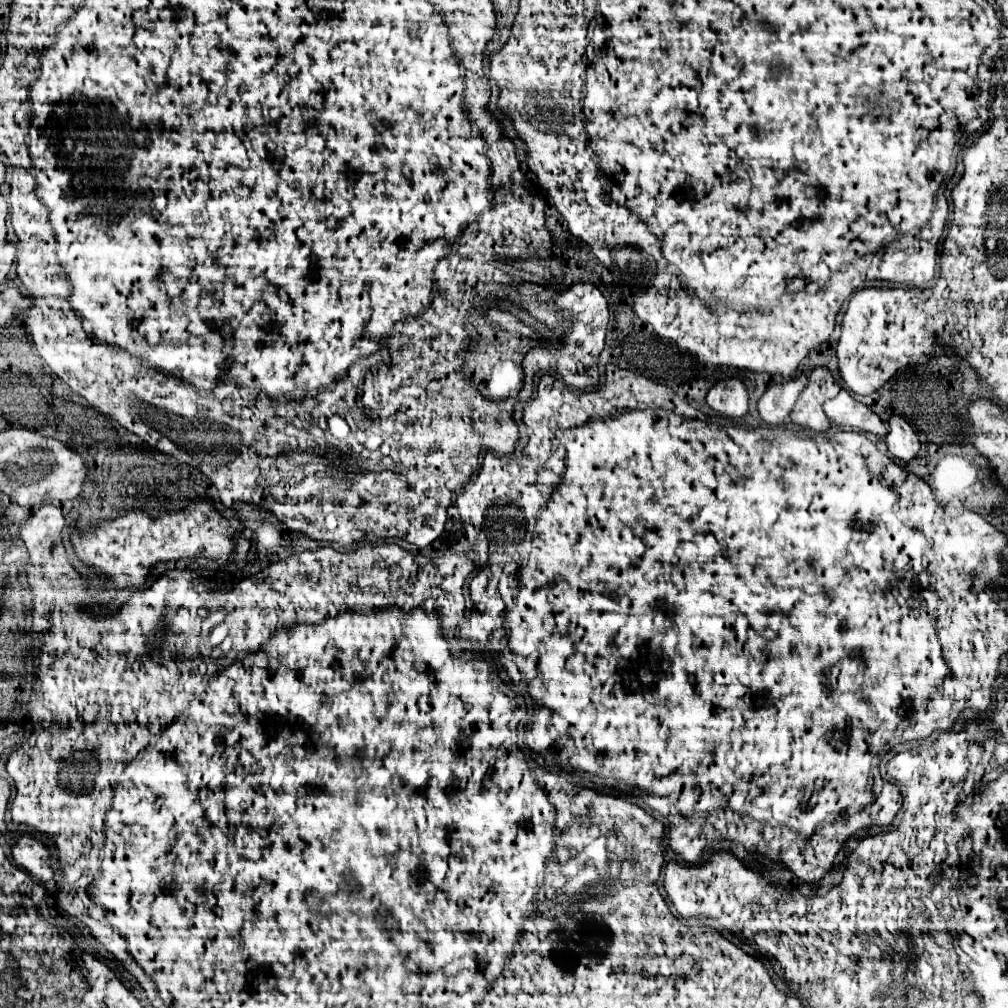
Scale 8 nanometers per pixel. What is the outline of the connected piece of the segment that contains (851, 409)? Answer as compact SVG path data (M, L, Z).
M842 389L834 399L828 399L824 403L824 413L828 415L830 423L834 423L834 425L856 427L860 431L876 433L880 437L884 437L888 433L886 425L880 421L880 417L876 413L872 413L860 401L852 399L852 395L846 389Z

